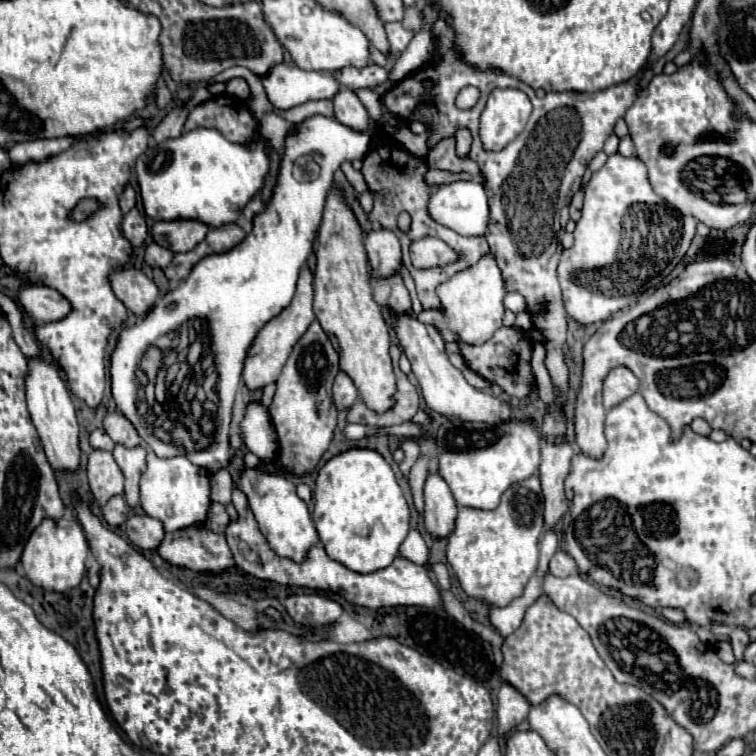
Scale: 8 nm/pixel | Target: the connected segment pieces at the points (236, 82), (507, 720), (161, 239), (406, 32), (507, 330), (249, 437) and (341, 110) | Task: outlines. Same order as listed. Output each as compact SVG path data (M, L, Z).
M231 79L231 81L227 81L227 93L235 95L239 99L247 99L249 97L249 85L245 79Z
M503 683L497 693L497 733L507 735L511 729L515 729L527 719L529 709L529 701L517 689L513 689L513 685Z
M175 219L175 221L153 223L151 237L157 245L161 245L173 253L187 253L205 239L207 231L209 231L209 227L203 225L201 221Z
M399 21L387 23L387 25L385 25L385 31L387 31L389 43L391 43L391 53L393 53L393 55L403 53L405 47L409 45L409 41L411 41L413 35L415 35L411 29L405 29Z
M501 327L483 345L469 345L463 341L457 341L457 345L461 347L461 355L465 357L467 367L485 377L489 383L499 385L509 397L525 399L536 390L536 379L531 368L533 347L523 331L515 327Z
M251 403L247 407L241 431L247 449L255 453L265 465L271 465L277 455L277 433L273 433L271 417L261 403Z
M341 89L333 97L333 103L335 103L335 119L341 125L351 127L353 131L367 131L371 127L371 119L363 103L351 89Z

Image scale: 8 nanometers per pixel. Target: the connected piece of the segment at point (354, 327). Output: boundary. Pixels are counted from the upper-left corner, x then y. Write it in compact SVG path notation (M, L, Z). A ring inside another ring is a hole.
M331 189L327 195L317 245L317 269L315 269L315 303L313 311L323 331L331 339L339 353L341 369L355 381L359 397L377 413L385 413L393 407L395 375L389 357L389 327L383 319L381 307L371 297L369 263L363 245L363 231L353 209L345 203L339 189Z

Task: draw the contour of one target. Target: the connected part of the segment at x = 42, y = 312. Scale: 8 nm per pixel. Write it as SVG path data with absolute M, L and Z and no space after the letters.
M31 285L21 289L19 303L37 323L53 323L71 313L69 301L57 289L45 285Z

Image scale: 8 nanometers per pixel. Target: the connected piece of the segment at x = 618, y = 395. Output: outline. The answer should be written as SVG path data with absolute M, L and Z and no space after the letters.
M619 365L609 371L609 375L603 381L603 405L605 409L611 409L625 401L629 395L633 395L639 389L639 379L633 375L633 371L625 365Z

